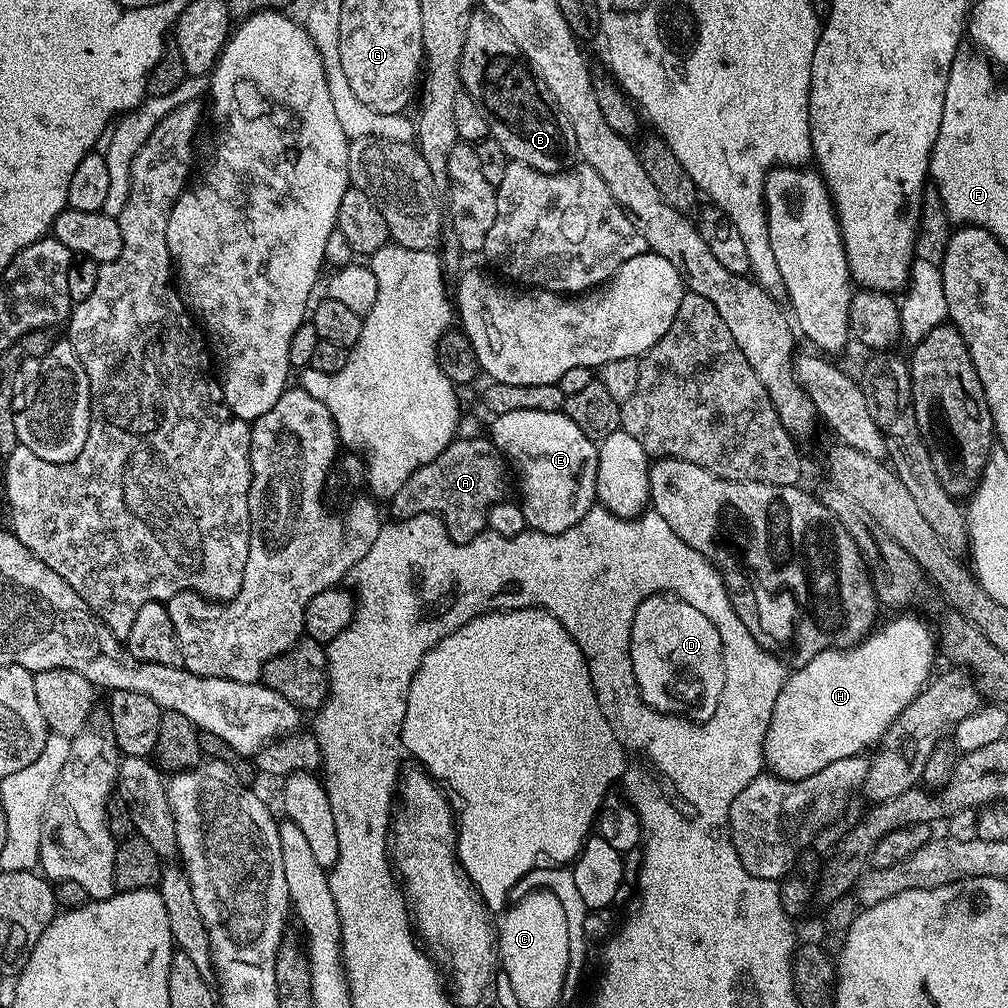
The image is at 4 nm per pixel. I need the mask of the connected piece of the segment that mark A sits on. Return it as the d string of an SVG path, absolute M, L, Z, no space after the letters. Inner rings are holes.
M456 438L434 462L423 464L390 497L393 517L408 520L423 512L438 518L448 537L456 544L468 544L488 527L488 511L505 499L510 468L491 439L462 440Z

